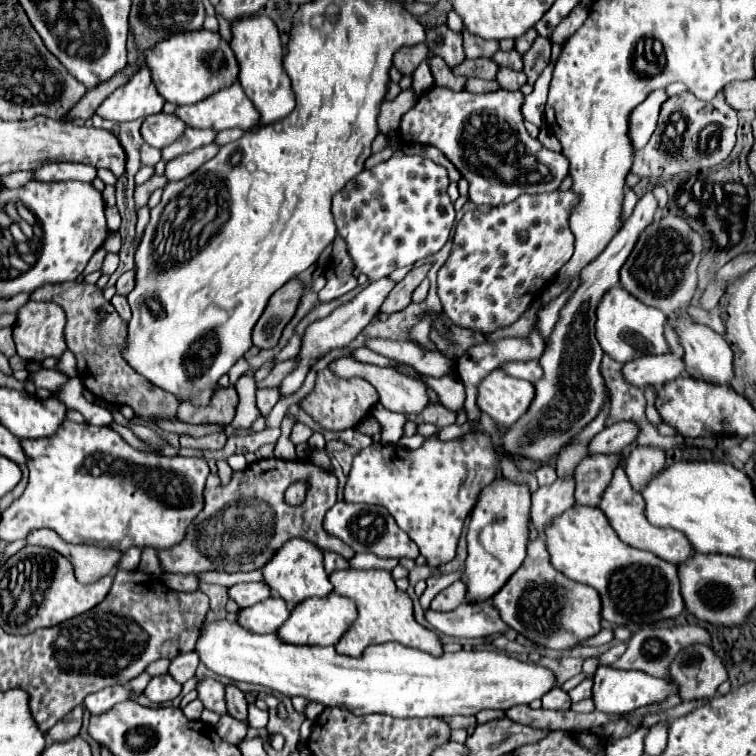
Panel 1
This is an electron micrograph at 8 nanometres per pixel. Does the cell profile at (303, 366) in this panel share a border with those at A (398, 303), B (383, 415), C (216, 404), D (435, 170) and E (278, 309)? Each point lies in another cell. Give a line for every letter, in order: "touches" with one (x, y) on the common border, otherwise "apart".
A: touches (386, 297)
B: apart
C: apart
D: touches (380, 278)
E: apart

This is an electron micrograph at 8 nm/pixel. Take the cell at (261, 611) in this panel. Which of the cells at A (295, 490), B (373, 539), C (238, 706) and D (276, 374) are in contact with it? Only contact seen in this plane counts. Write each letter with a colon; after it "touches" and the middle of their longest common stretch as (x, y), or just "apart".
A: apart
B: apart
C: apart
D: apart

